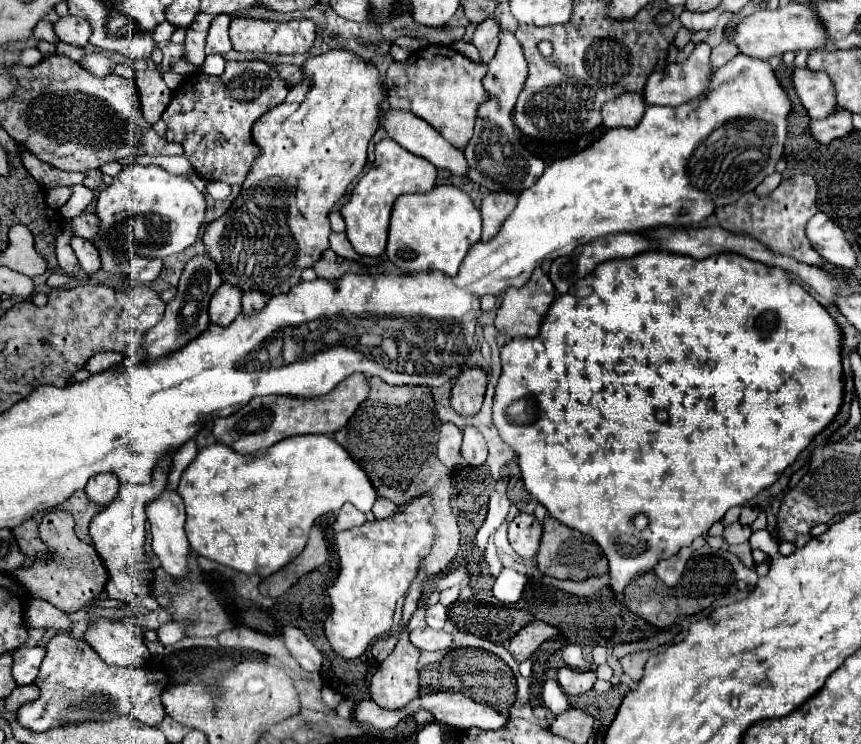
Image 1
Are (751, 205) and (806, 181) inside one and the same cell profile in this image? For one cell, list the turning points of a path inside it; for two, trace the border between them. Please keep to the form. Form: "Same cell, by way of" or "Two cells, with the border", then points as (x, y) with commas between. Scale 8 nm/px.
Same cell, by way of (781, 203)

